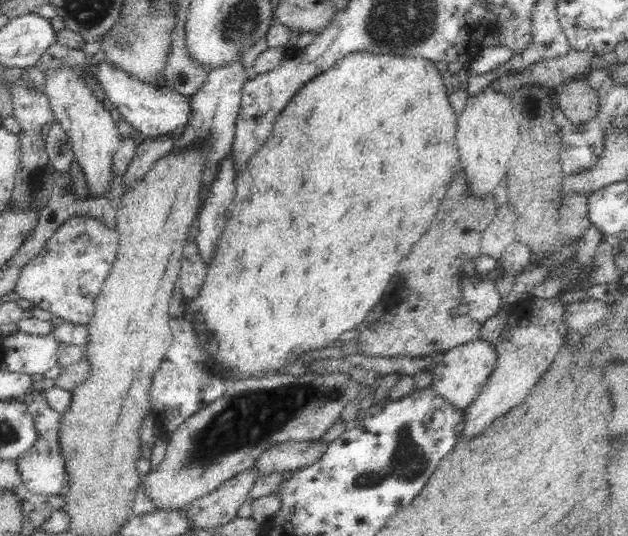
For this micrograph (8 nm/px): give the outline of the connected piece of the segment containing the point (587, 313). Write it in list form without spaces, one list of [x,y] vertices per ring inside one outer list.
[[[588,298],[575,302],[575,304],[568,304],[567,312],[565,312],[565,323],[571,330],[585,334],[593,324],[601,322],[603,318],[607,318],[609,312],[609,304]]]

